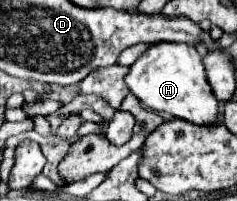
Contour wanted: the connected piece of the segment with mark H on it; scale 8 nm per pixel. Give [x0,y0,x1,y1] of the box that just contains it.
[125,42,219,126]

